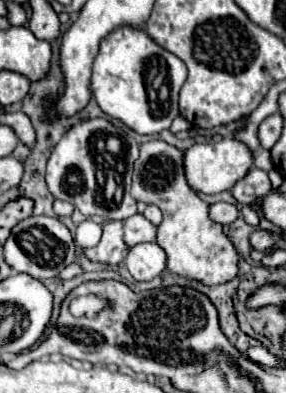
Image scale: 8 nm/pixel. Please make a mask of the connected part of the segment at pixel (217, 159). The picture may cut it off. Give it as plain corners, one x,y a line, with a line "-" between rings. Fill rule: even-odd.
223,137
221,141
215,143
215,147
211,143
195,143
183,153
183,167
185,167
187,183
191,185
193,191
211,193
211,195
229,191
231,185
235,185
235,181
239,181
239,177
247,173
251,163
253,163
253,155
247,149
247,145
243,145
241,141
233,137

